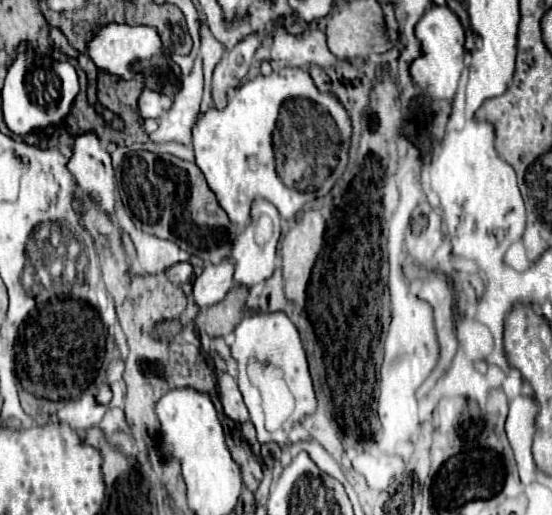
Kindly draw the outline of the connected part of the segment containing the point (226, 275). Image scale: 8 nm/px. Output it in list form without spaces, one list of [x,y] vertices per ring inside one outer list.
[[[225,258],[221,264],[205,266],[201,276],[193,282],[193,304],[197,308],[209,308],[225,298],[233,286],[233,266]]]

